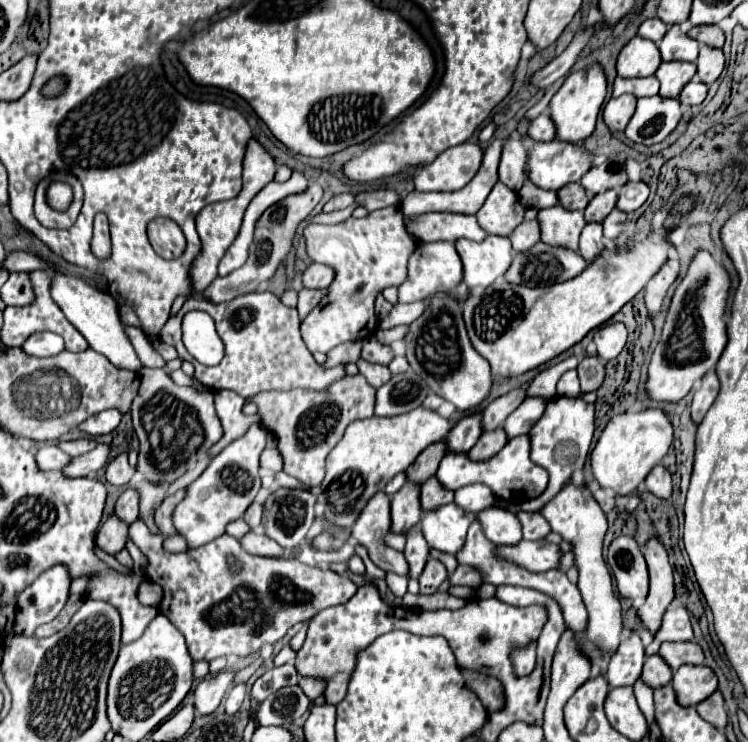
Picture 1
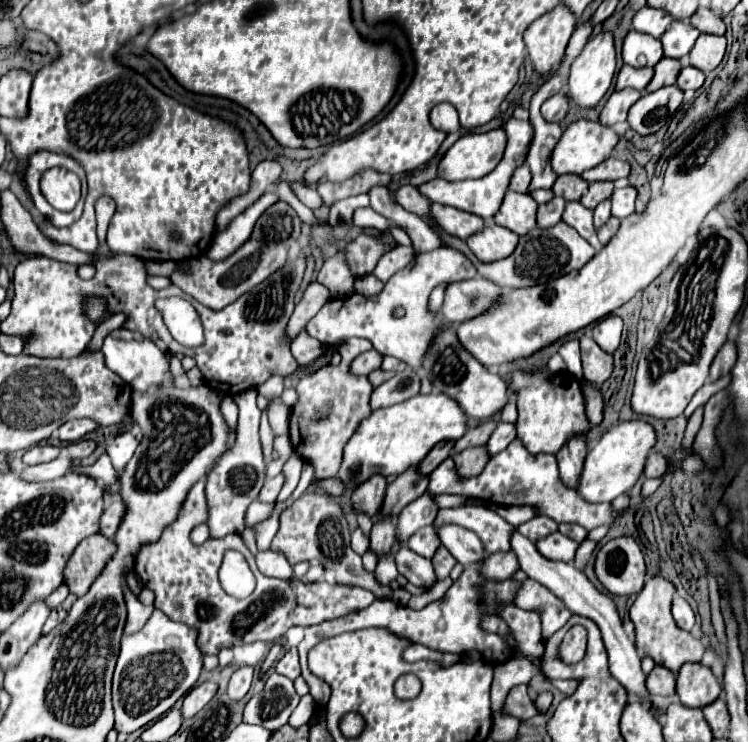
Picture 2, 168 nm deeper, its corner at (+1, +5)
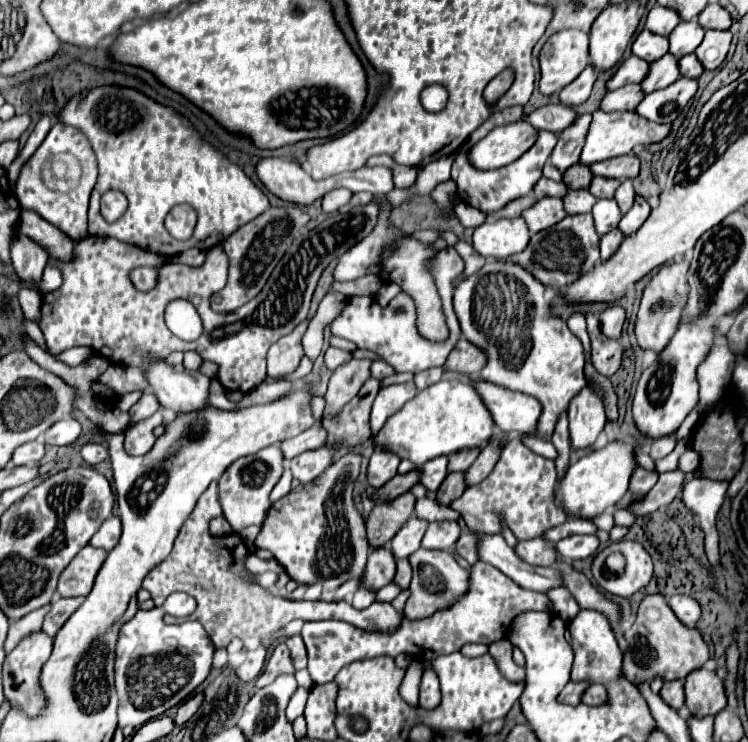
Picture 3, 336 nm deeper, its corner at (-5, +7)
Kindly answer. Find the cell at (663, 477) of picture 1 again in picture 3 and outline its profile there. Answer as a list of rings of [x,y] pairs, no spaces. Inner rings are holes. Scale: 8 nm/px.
[[[664,437],[664,439],[658,439],[652,443],[652,449],[650,449],[650,457],[656,461],[656,459],[662,459],[666,457],[668,453],[672,453],[672,449],[676,447],[676,439],[674,437]]]

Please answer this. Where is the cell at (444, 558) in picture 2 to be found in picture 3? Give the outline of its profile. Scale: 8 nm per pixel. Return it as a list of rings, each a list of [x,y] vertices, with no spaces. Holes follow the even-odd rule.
[[[462,533],[460,535],[460,539],[458,539],[458,543],[456,543],[456,549],[458,549],[458,553],[470,563],[470,565],[474,565],[476,561],[478,561],[478,545],[476,545],[478,541],[476,541],[476,533],[472,535],[472,533]]]

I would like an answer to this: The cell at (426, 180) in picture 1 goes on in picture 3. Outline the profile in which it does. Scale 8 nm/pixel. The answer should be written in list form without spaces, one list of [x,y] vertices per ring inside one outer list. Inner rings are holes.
[[[522,119],[522,121],[516,121],[516,123],[508,123],[508,125],[496,127],[482,141],[472,145],[470,161],[478,169],[498,169],[498,167],[504,167],[504,165],[516,161],[520,155],[524,155],[536,143],[536,139],[538,139],[538,129],[532,127],[528,121]]]

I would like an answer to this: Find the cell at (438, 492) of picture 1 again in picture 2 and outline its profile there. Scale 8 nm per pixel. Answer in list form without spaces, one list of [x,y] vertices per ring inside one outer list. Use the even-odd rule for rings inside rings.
[[[428,491],[422,493],[418,499],[414,499],[412,503],[408,503],[398,515],[398,539],[402,541],[402,545],[406,545],[408,537],[418,529],[432,525],[436,515],[438,515],[438,505],[434,501],[434,495]]]

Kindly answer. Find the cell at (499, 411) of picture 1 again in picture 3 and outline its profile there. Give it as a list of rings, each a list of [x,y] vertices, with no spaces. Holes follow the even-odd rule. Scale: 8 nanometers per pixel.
[[[460,451],[456,455],[450,455],[448,457],[448,473],[454,473],[454,471],[466,471],[474,459],[478,457],[476,451]]]

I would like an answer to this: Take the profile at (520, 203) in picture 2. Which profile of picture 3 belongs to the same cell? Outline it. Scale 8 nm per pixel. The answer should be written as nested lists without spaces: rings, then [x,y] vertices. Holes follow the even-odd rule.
[[[544,197],[534,207],[526,209],[522,213],[522,217],[528,221],[528,227],[530,227],[532,235],[560,223],[566,215],[568,213],[564,211],[562,199],[556,199],[556,197]]]

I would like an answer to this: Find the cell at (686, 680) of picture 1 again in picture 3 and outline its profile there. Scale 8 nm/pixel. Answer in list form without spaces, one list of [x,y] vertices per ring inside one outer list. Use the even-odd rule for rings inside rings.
[[[704,667],[692,671],[684,681],[684,693],[686,693],[686,707],[692,713],[696,711],[696,707],[700,707],[700,711],[696,713],[698,717],[706,715],[714,717],[726,707],[724,685],[716,671],[708,671]]]

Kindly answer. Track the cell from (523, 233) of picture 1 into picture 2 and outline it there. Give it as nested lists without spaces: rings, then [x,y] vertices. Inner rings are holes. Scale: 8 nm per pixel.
[[[554,197],[552,201],[540,205],[540,207],[538,207],[538,213],[536,213],[536,225],[538,225],[540,229],[554,227],[554,225],[560,221],[564,203],[566,203],[566,201],[562,201],[562,197]]]

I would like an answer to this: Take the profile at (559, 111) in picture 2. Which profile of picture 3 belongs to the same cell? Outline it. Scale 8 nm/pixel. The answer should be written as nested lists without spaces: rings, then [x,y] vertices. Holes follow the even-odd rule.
[[[586,65],[586,69],[568,85],[560,91],[560,101],[568,107],[576,107],[580,103],[584,103],[588,97],[590,97],[590,91],[592,91],[592,85],[596,81],[596,67],[594,65]]]

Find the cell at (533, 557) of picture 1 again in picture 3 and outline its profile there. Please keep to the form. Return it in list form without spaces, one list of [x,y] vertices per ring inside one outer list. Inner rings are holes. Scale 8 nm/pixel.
[[[572,535],[556,543],[556,549],[562,557],[568,559],[586,559],[596,553],[600,541],[594,535]]]

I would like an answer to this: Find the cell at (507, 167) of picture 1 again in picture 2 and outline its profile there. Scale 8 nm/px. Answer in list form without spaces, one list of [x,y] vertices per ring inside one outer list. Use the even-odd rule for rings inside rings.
[[[526,165],[516,167],[512,177],[510,177],[510,189],[518,191],[518,193],[526,193],[528,183],[530,183],[530,169]]]

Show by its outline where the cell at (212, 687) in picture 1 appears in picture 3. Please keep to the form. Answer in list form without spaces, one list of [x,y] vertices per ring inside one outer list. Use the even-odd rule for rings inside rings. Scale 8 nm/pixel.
[[[196,693],[194,697],[186,699],[186,701],[178,707],[178,711],[176,711],[176,715],[174,715],[174,725],[182,725],[182,723],[186,723],[186,721],[198,711],[198,707],[202,705],[202,699],[204,699],[202,693]]]

